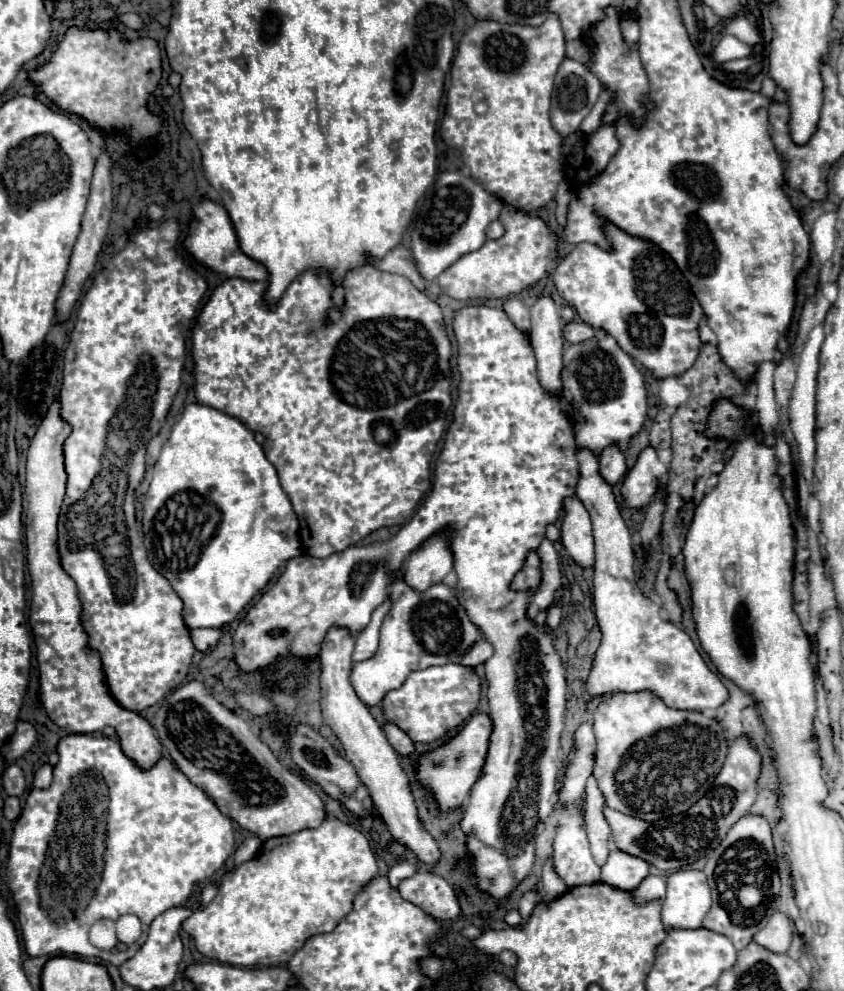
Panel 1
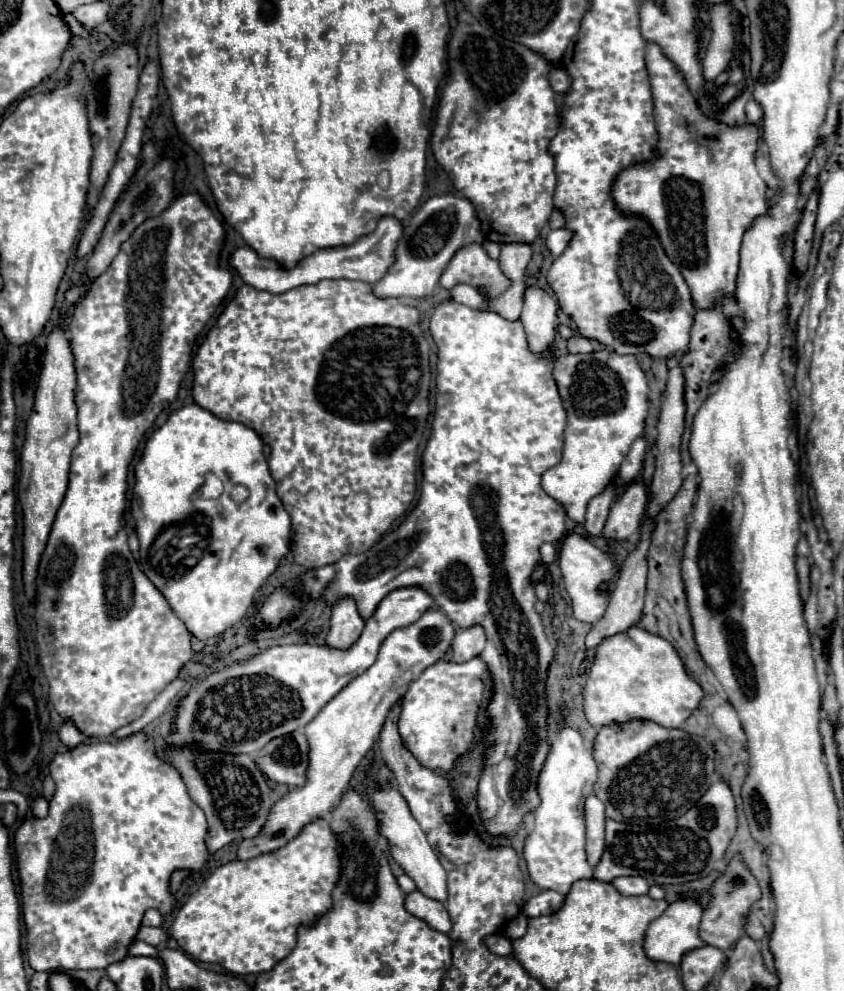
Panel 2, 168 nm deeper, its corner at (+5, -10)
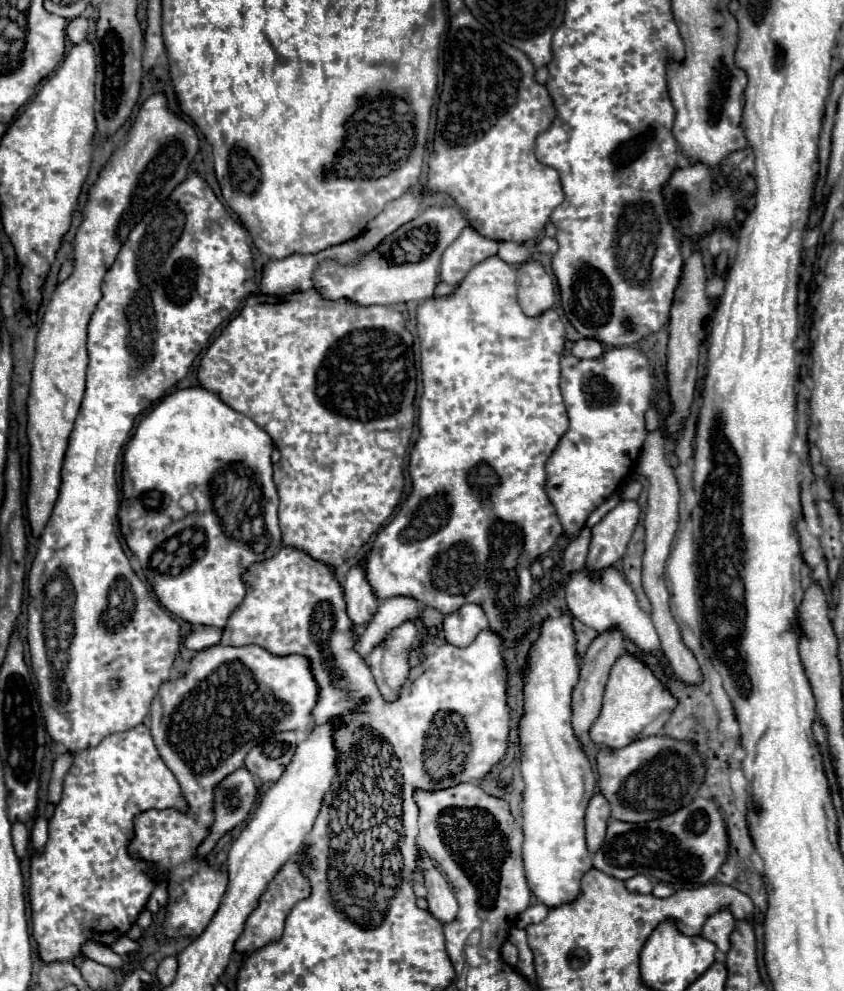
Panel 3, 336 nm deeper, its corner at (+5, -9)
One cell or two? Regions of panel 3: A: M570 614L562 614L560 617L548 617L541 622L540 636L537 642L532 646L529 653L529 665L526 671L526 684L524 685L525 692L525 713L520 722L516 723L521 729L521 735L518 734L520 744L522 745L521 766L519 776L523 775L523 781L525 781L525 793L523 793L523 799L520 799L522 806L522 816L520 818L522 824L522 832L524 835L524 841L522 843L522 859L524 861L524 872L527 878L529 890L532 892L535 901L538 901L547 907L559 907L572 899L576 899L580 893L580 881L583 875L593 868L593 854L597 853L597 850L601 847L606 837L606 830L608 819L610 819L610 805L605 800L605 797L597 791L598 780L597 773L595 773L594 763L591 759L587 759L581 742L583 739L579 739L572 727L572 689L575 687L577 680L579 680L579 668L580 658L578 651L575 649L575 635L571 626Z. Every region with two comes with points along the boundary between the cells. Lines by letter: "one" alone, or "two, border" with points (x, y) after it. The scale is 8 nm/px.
A: two, border (597, 791), (588, 800), (584, 815), (585, 844), (592, 855)

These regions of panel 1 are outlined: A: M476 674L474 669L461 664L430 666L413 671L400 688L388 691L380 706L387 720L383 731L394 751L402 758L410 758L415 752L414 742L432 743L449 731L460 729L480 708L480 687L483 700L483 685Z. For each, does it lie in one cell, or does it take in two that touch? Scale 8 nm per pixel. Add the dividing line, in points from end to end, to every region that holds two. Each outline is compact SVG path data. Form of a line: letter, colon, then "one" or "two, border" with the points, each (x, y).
A: two, border (387, 723), (394, 723), (413, 742)

